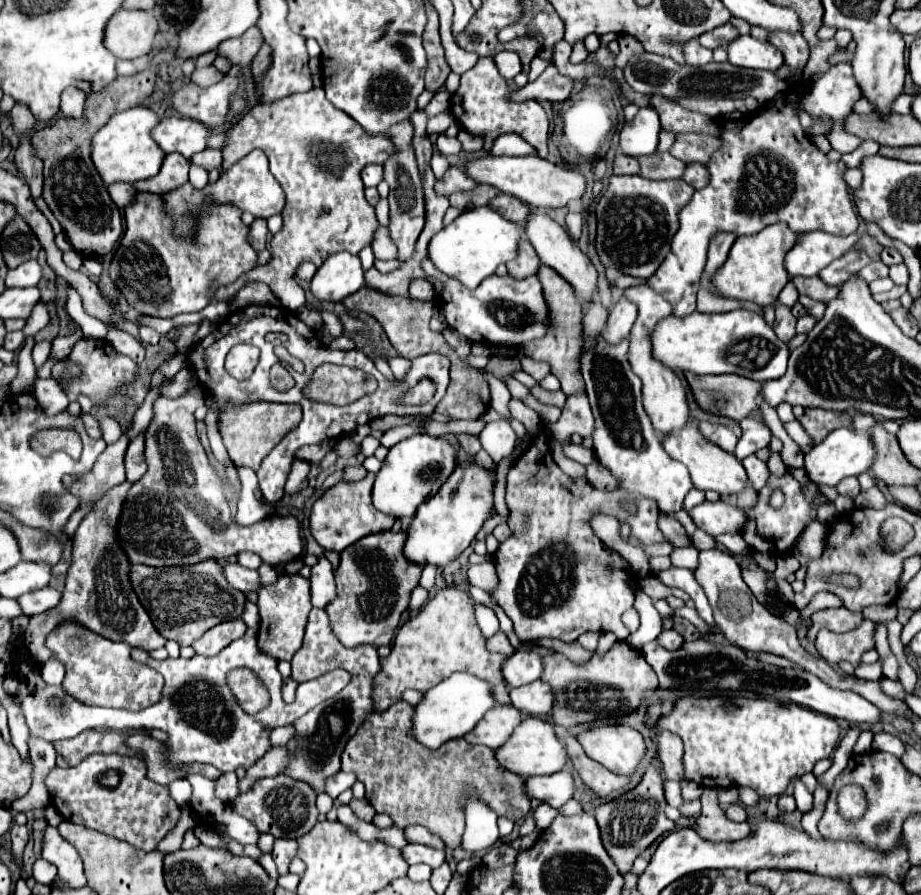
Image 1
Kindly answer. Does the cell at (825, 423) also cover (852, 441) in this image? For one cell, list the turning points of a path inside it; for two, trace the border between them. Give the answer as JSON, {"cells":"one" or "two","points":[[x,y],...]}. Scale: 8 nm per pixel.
{"cells":"two","points":[[812,446],[822,442],[830,432],[838,428],[855,430]]}

